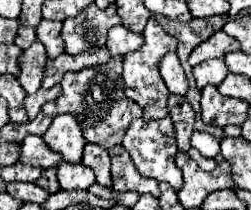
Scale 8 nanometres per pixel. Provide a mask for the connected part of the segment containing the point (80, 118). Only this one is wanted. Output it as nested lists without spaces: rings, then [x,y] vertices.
[[[112,57],[104,65],[86,67],[82,71],[70,71],[62,77],[62,95],[42,107],[44,115],[56,117],[60,113],[70,113],[76,117],[78,125],[84,131],[88,143],[96,143],[104,149],[120,145],[130,121],[142,117],[142,109],[124,95],[122,81],[122,57]]]

